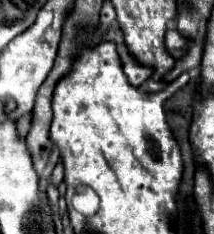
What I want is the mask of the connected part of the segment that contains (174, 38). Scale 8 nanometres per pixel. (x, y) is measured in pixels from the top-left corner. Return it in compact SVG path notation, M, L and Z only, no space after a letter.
M168 29L166 33L166 47L168 47L168 53L172 53L172 57L182 57L184 51L186 51L186 45L188 45L188 39L184 39L176 29Z

